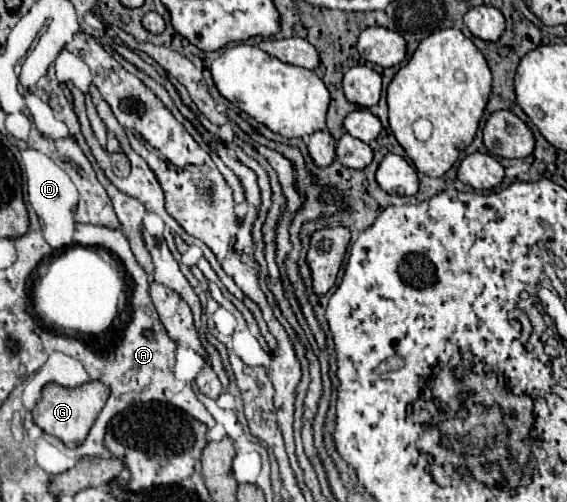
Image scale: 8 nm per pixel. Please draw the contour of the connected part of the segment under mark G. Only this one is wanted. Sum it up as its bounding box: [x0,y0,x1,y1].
[33,381,109,447]

